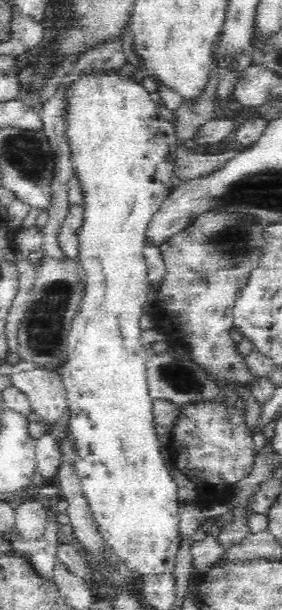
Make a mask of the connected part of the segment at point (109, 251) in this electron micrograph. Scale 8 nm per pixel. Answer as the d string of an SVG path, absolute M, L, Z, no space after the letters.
M121 69L116 72L87 72L72 79L66 85L66 112L65 118L65 137L69 144L69 152L71 152L71 162L77 181L83 189L83 225L77 232L77 253L76 259L82 269L85 290L77 308L77 313L72 321L72 326L68 331L66 338L66 349L63 359L59 363L59 375L62 377L67 396L67 404L69 404L69 427L71 438L73 438L73 446L77 450L77 474L81 478L81 485L85 497L87 498L92 516L96 521L98 532L102 535L104 543L111 545L113 556L119 557L125 567L132 571L133 576L140 578L148 575L159 575L161 573L173 573L175 569L175 561L177 559L177 551L179 551L178 523L179 516L177 509L181 505L178 499L177 486L172 480L168 469L165 467L163 456L161 455L161 444L155 431L155 422L152 414L152 401L146 391L146 375L145 375L145 358L147 350L140 342L141 328L139 327L139 319L143 314L142 309L145 305L148 292L150 290L147 266L144 260L143 250L146 243L146 230L151 221L151 217L161 208L166 197L171 193L171 189L175 184L173 176L175 169L175 157L179 140L175 133L173 124L161 117L158 107L159 102L153 101L149 96L149 91L145 89L141 81L135 80L131 74L121 73Z

